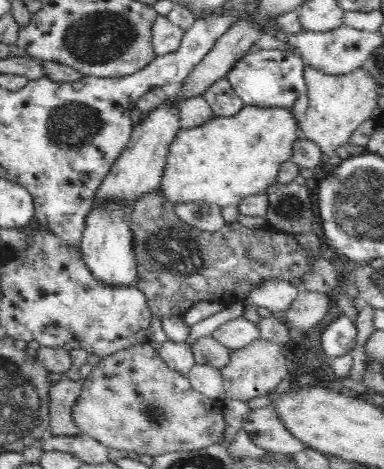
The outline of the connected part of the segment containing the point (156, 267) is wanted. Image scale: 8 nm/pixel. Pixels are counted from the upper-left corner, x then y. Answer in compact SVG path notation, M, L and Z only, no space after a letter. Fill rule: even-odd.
M159 189L133 203L131 231L137 253L135 285L149 299L153 317L159 321L183 317L199 301L217 301L231 307L267 279L285 279L303 289L301 279L311 269L309 257L317 255L317 251L303 249L293 235L267 227L247 229L237 221L227 223L221 231L203 233L181 221Z

